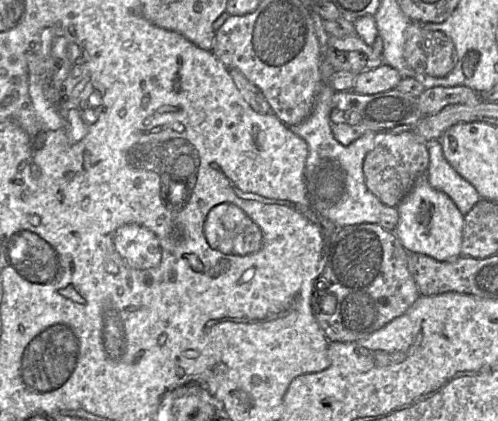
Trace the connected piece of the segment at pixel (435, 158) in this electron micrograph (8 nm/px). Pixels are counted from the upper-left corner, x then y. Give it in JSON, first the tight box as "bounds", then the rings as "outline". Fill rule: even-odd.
{"bounds":[425,140,482,216],"outline":[[[439,140],[428,142],[427,149],[429,152],[429,166],[425,173],[427,181],[434,189],[447,194],[465,216],[482,198],[475,187],[447,162]]]}

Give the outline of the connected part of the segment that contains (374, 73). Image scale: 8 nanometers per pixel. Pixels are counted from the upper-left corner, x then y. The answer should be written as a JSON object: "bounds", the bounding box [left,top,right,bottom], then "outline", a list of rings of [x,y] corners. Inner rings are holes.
{"bounds":[353,62,402,94],"outline":[[[383,62],[376,68],[359,73],[354,80],[353,91],[358,94],[377,94],[395,89],[402,79],[395,68]]]}

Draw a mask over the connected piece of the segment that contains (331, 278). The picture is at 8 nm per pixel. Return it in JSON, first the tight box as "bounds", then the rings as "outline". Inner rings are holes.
{"bounds":[312,223,419,342],"outline":[[[362,223],[339,228],[335,234],[326,267],[314,286],[312,310],[329,341],[352,342],[367,337],[403,315],[419,296],[418,286],[408,267],[408,253],[395,233],[385,230],[379,223]],[[326,294],[336,298],[336,308],[332,313],[325,313],[320,307]]]}

